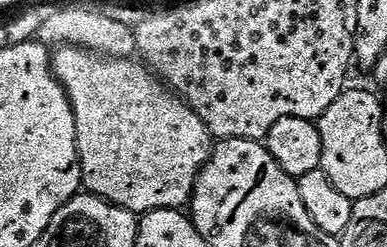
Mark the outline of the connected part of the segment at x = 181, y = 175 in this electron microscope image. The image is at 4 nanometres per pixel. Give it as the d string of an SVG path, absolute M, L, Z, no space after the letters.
M85 49L67 51L56 74L74 110L83 188L139 217L156 209L185 208L194 198L199 173L210 160L212 136L204 121L141 62L111 59Z

